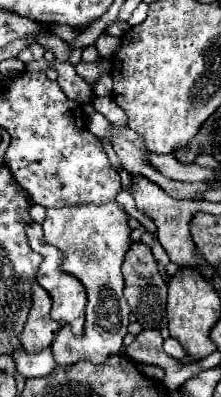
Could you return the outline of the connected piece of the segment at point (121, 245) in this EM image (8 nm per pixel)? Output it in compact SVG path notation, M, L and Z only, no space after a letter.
M107 202L101 206L85 204L47 210L47 218L43 222L45 242L67 254L63 270L83 282L89 298L85 310L83 336L75 336L68 325L68 330L61 330L51 346L57 366L71 366L79 360L103 364L111 354L121 354L125 350L123 338L127 334L131 314L129 304L123 296L125 280L121 274L121 264L129 248L131 232L127 226L127 218L129 216L119 208L117 202Z

